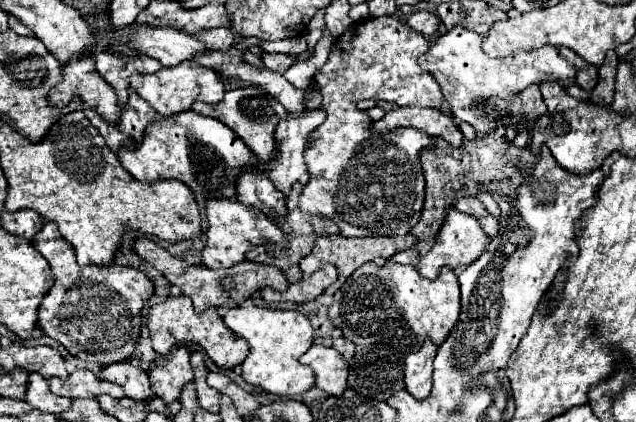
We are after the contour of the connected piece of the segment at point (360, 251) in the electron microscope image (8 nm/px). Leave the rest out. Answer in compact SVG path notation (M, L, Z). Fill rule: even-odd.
M333 235L333 237L319 237L317 243L315 243L315 249L305 257L301 259L301 269L303 271L315 271L315 269L321 269L323 265L327 263L333 263L339 267L339 281L331 285L331 289L325 291L325 295L333 295L341 285L343 281L347 281L347 277L351 277L351 273L355 269L359 269L363 263L367 261L373 261L377 265L383 265L391 255L395 255L397 251L405 251L405 249L413 249L417 243L417 239L413 235L405 235L405 237L363 237L363 239L347 239L347 237L341 237L341 235Z

